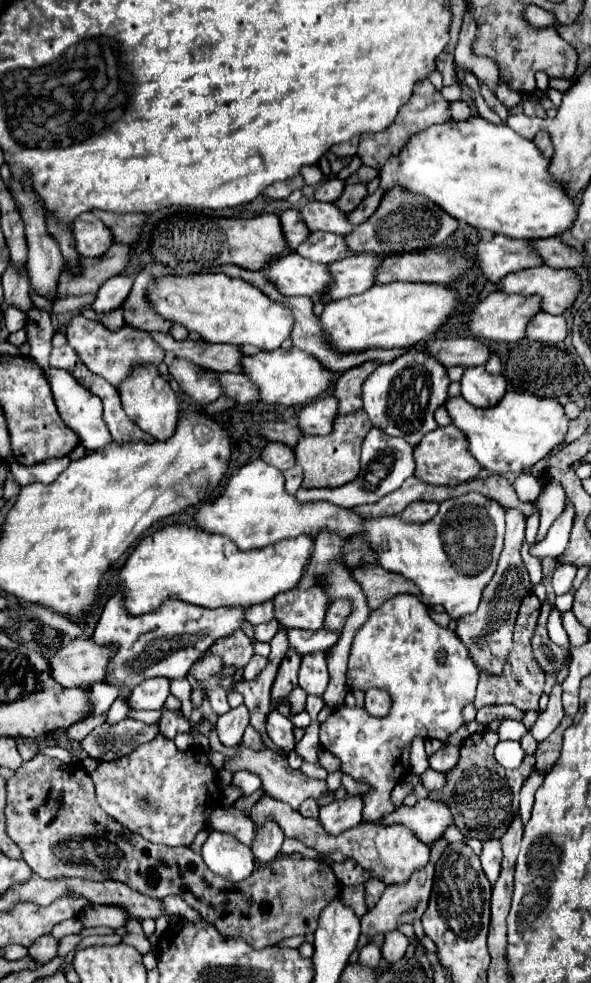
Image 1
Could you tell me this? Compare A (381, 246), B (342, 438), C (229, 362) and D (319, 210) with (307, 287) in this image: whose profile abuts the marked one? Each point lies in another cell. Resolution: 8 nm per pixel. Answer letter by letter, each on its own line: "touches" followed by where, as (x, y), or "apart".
A: apart
B: apart
C: apart
D: apart

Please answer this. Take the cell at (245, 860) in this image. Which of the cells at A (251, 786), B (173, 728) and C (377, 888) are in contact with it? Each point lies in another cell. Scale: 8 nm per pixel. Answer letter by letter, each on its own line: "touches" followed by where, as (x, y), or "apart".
A: apart
B: apart
C: apart

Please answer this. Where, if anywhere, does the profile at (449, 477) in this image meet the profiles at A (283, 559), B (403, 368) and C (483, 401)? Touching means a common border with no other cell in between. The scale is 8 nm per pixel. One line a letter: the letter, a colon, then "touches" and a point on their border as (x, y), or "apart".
A: apart
B: touches (424, 435)
C: apart

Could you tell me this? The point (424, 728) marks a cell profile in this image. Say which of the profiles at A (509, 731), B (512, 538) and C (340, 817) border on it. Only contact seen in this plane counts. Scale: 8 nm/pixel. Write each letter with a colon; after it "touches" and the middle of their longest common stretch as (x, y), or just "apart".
A: apart
B: touches (467, 651)
C: touches (363, 808)

